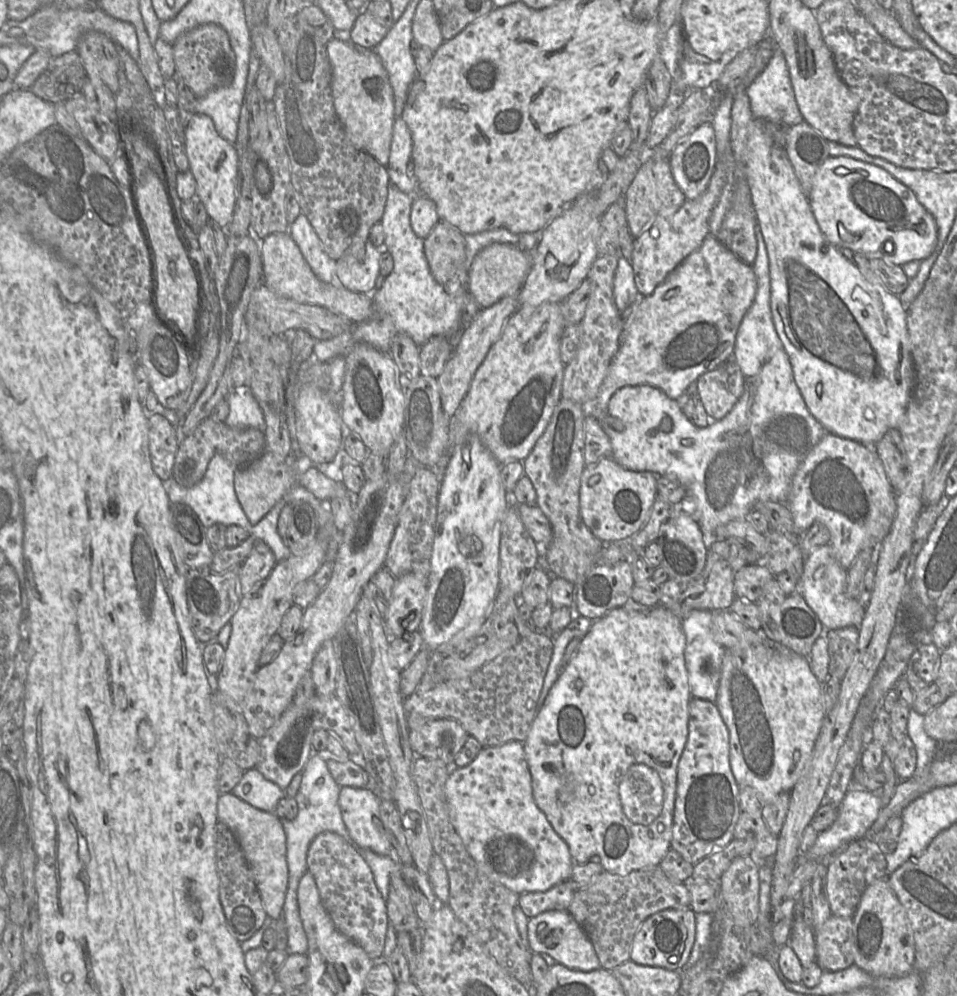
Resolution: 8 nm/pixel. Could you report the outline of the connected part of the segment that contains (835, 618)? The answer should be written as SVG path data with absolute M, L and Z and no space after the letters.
M830 544L816 547L806 556L798 591L821 623L830 630L849 626L859 629L863 621L866 607L861 605L857 599L846 595L846 583L847 570L835 559Z

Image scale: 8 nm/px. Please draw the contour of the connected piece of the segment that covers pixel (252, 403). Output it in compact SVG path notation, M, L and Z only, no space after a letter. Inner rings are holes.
M238 387L226 397L229 414L224 423L233 429L255 428L265 435L262 409L248 387Z

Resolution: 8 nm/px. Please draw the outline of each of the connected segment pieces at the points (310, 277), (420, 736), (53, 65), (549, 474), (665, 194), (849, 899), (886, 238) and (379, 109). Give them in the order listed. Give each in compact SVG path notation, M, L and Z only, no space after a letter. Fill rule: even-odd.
M272 233L258 244L261 248L263 284L269 290L299 303L325 307L353 323L364 322L373 316L373 300L368 294L352 292L345 287L336 287L319 280L289 233Z
M434 719L426 722L420 728L409 729L409 743L417 757L431 761L449 764L464 746L469 734L463 726L454 719Z
M70 51L53 57L30 90L55 104L82 92L86 80L87 74L78 52Z
M561 397L543 434L535 443L530 454L523 460L524 475L530 479L536 491L536 506L542 510L552 527L553 537L545 549L546 560L557 577L574 585L581 583L586 574L598 564L598 553L604 546L604 543L595 537L584 524L580 514L581 475L585 467L583 422L586 408L572 400Z
M661 148L653 149L624 195L627 223L634 238L638 237L656 217L674 214L686 201L672 175L670 154Z
M864 837L847 844L827 861L826 891L831 914L853 917L865 889L874 881L887 878L886 859L876 840Z
M830 156L816 172L807 197L821 232L836 247L849 248L854 253L883 259L897 266L913 260L922 261L936 247L937 225L934 217L919 203L911 189L876 165L845 156Z
M335 37L326 44L326 50L331 65L333 103L349 142L387 168L395 120L394 94L381 59L374 49L354 48Z

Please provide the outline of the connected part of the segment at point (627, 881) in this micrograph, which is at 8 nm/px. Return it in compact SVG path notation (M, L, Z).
M657 865L626 875L602 871L588 886L574 892L567 910L591 940L601 967L612 970L630 959L634 936L649 916L667 908L690 907L690 903L688 881L671 880Z

